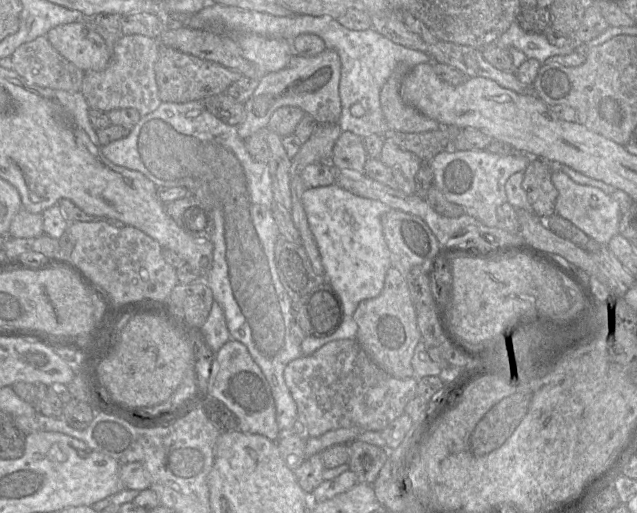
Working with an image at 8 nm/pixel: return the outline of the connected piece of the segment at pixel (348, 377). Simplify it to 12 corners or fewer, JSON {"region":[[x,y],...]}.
{"region":[[356,339],[290,361],[310,437],[382,431],[417,396]]}

